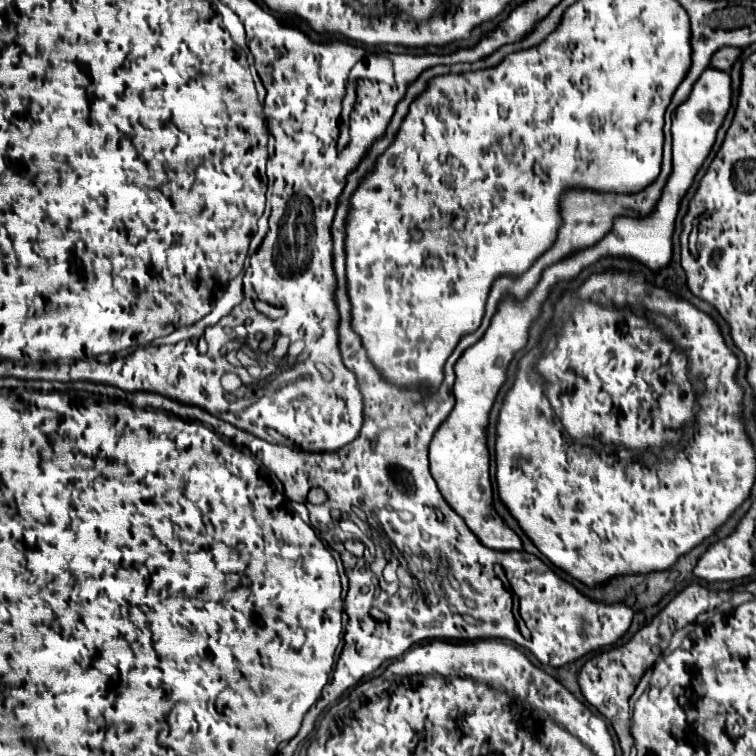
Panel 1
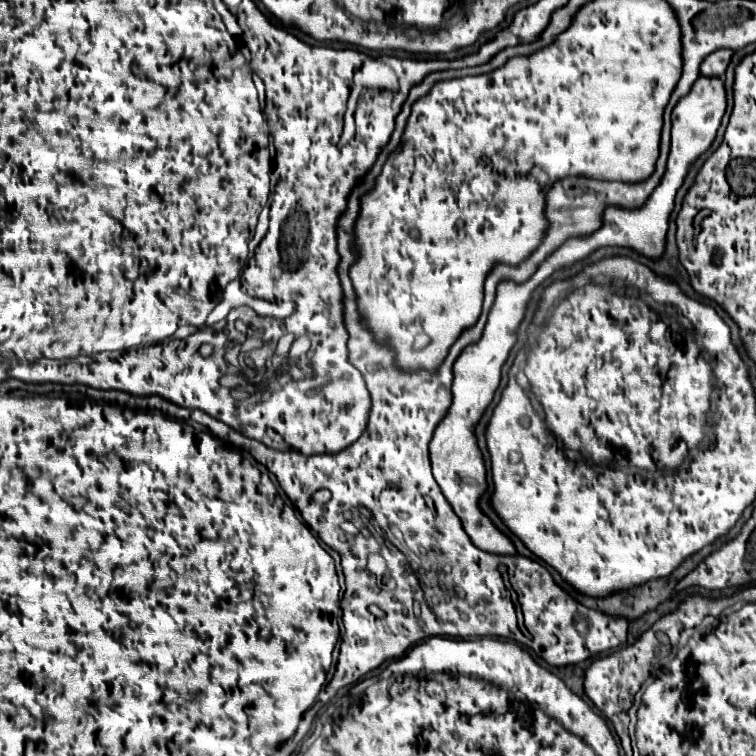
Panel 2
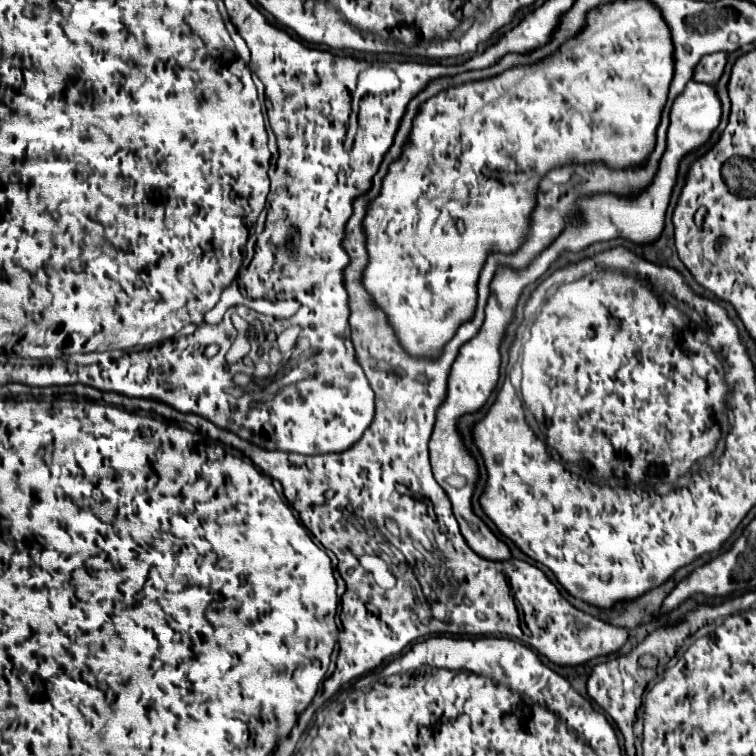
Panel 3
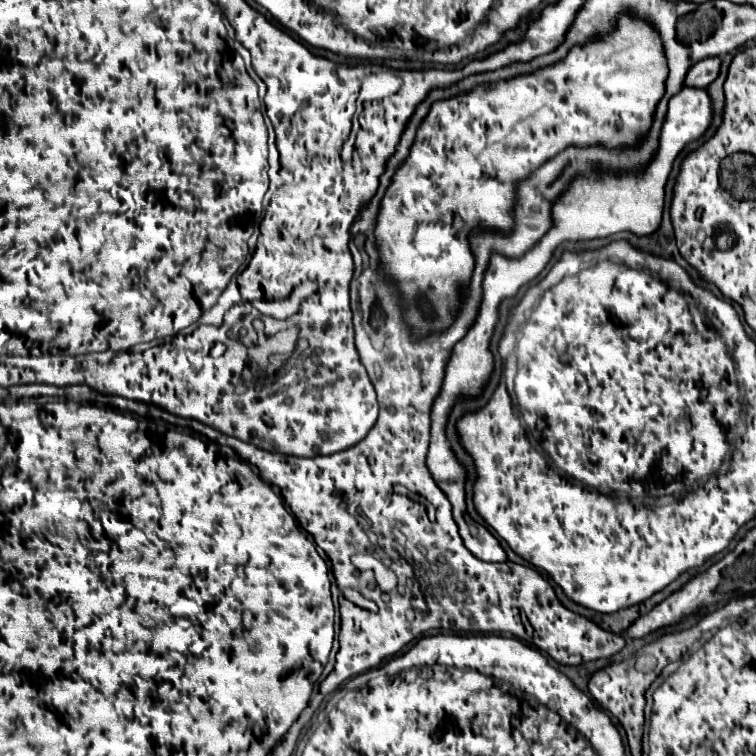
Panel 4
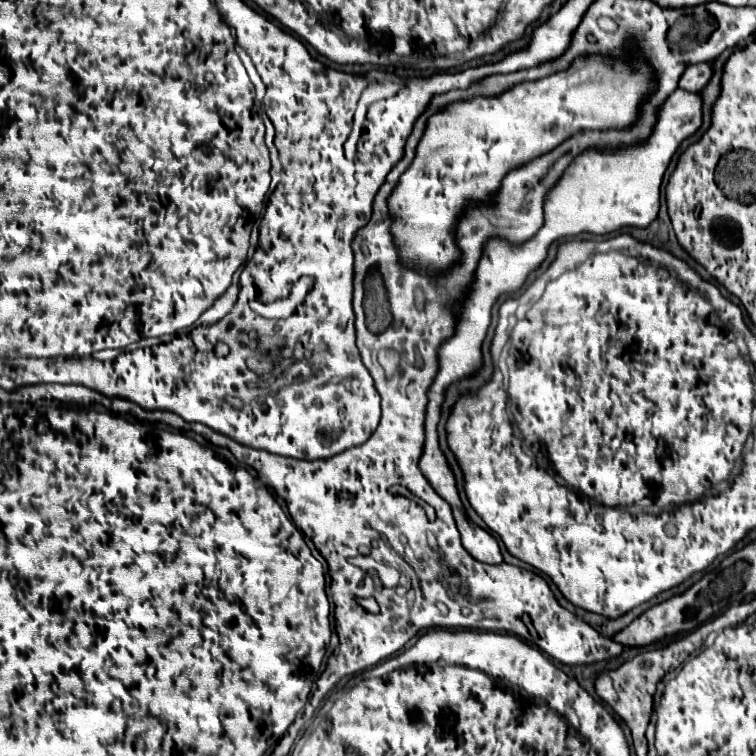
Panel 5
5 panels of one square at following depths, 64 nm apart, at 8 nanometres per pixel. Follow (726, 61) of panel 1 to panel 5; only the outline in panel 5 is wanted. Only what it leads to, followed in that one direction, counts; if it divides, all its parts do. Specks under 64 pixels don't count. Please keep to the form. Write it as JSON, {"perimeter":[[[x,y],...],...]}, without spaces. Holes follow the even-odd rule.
{"perimeter":[[[700,62],[700,64],[690,64],[686,72],[680,78],[680,88],[688,92],[700,92],[712,78],[712,64]]]}

